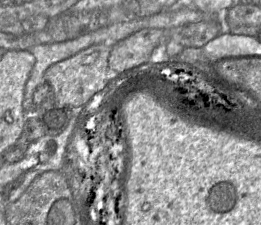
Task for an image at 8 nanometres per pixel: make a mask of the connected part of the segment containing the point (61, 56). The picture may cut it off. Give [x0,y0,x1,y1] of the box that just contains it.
[23,31,94,115]

